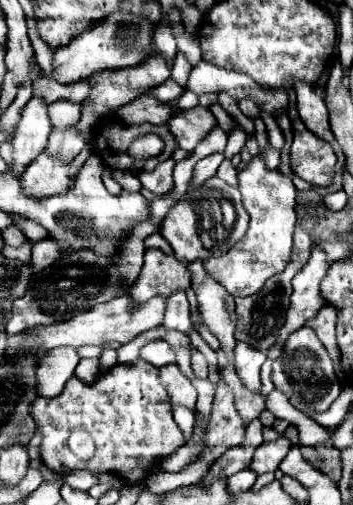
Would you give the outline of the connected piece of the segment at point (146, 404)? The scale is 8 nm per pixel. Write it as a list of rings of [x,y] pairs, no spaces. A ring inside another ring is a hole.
[[[137,358],[135,364],[117,364],[111,370],[103,372],[95,378],[95,382],[87,384],[79,378],[71,378],[59,396],[55,398],[37,398],[31,404],[33,420],[37,426],[37,432],[41,434],[41,460],[47,466],[47,462],[55,462],[57,474],[67,474],[67,470],[91,470],[91,472],[117,472],[121,474],[129,484],[135,484],[135,480],[143,480],[145,474],[157,464],[159,456],[171,454],[181,444],[185,444],[185,438],[173,420],[173,408],[169,402],[169,396],[165,388],[159,382],[159,370],[151,366],[149,362]],[[75,428],[83,428],[89,432],[95,440],[95,456],[91,460],[75,458],[75,454],[69,450],[69,434]]]

